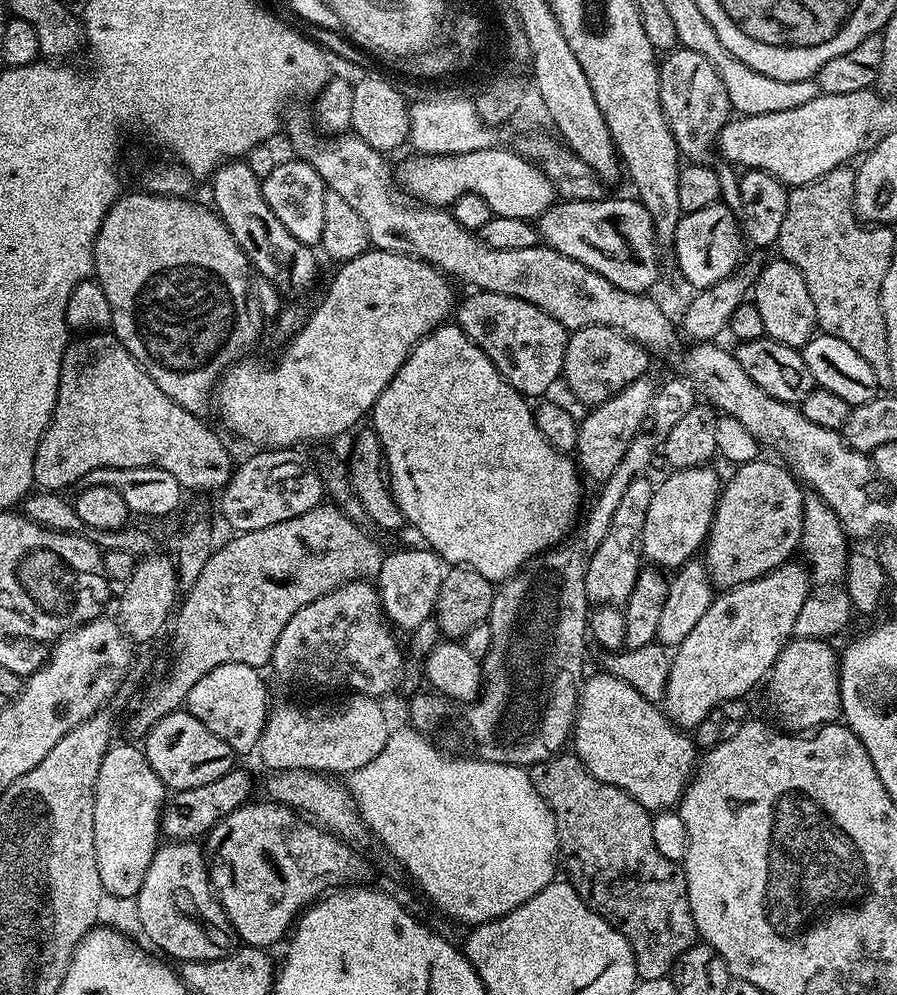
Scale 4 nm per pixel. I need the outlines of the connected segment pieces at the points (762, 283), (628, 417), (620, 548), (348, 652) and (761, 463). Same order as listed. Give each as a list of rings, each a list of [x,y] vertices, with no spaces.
[[[779,258],[773,260],[773,264],[765,263],[761,267],[754,285],[754,302],[758,306],[758,314],[762,314],[765,337],[791,348],[803,349],[818,332],[814,302],[810,302],[806,278],[802,278],[800,271],[790,262]]]
[[[648,378],[636,380],[618,394],[614,394],[614,398],[595,405],[589,411],[592,413],[585,420],[579,421],[580,429],[574,459],[585,481],[593,480],[596,486],[600,486],[610,478],[617,469],[618,462],[622,461],[622,456],[626,454],[627,447],[645,427],[657,389],[657,385],[652,385]]]
[[[639,478],[630,482],[623,492],[619,507],[615,508],[610,530],[598,550],[587,557],[584,569],[584,585],[589,601],[596,606],[623,606],[638,582],[642,567],[642,530],[646,526],[646,510],[650,510],[650,498],[654,487],[653,481]]]
[[[350,580],[302,606],[302,610],[286,622],[282,634],[278,634],[278,642],[274,642],[270,668],[276,671],[278,679],[288,684],[305,684],[308,688],[349,688],[347,691],[352,694],[384,698],[400,676],[400,648],[391,631],[380,607],[379,591],[369,581]]]
[[[757,458],[749,464],[739,465],[733,471],[736,473],[729,480],[727,477],[726,483],[721,487],[712,528],[702,549],[703,566],[708,571],[709,580],[717,589],[737,588],[740,584],[767,576],[781,564],[789,563],[795,557],[792,555],[797,555],[804,525],[805,489],[801,481],[783,463],[771,464],[764,459]]]

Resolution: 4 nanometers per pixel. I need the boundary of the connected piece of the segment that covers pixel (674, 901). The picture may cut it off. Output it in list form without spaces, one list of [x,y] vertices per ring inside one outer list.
[[[575,754],[564,755],[552,756],[546,762],[533,764],[530,769],[534,790],[547,800],[548,808],[556,819],[563,871],[564,868],[568,871],[567,879],[576,888],[576,893],[628,939],[634,950],[639,979],[665,979],[676,965],[677,958],[698,940],[683,867],[677,861],[666,858],[658,846],[654,846],[652,816],[648,809],[618,786],[610,786],[594,778],[594,774],[586,770]]]

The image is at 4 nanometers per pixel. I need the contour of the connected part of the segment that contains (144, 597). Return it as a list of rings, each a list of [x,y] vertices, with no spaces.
[[[149,554],[143,558],[137,559],[134,574],[130,574],[130,578],[119,589],[120,605],[114,611],[115,619],[120,625],[120,629],[124,631],[124,635],[128,637],[133,645],[139,646],[147,640],[152,640],[164,628],[164,623],[169,623],[170,617],[173,615],[174,609],[178,604],[178,577],[176,574],[175,563],[171,559],[168,560],[161,554]]]

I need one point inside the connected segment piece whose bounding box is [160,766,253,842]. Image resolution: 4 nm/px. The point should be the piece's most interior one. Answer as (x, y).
(189, 813)

